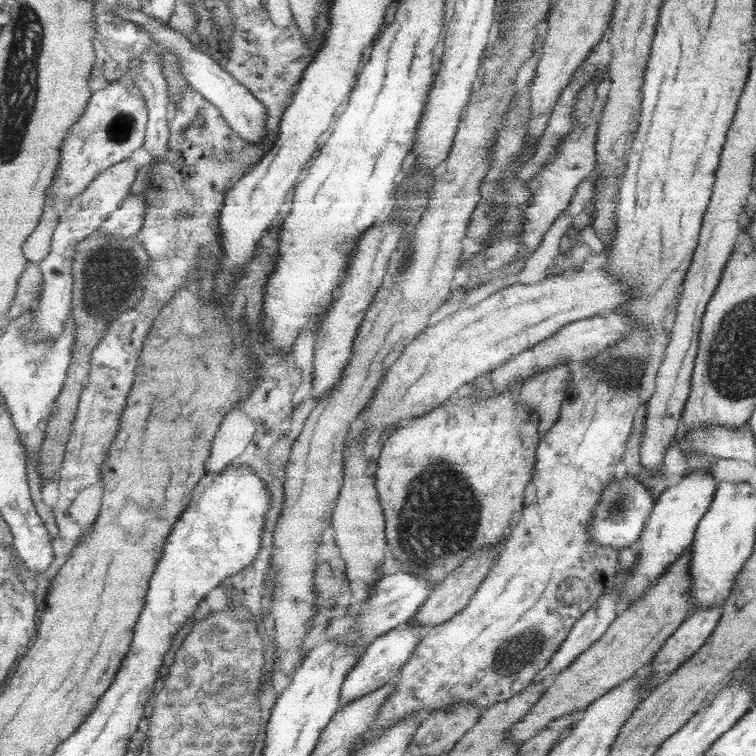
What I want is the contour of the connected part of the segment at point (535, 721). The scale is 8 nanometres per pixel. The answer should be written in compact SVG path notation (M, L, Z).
M690 546L644 590L637 600L621 607L605 632L591 646L578 654L563 671L558 672L547 682L547 688L538 698L537 704L509 730L510 740L520 744L537 734L549 721L571 712L579 714L596 698L603 696L611 688L631 678L635 671L648 665L664 640L691 612L691 601L688 597L689 562L691 562Z

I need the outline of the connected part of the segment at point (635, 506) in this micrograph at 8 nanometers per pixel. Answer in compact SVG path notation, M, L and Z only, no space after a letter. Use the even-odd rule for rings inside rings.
M624 474L623 478L612 478L599 495L595 508L591 511L590 522L588 522L590 541L602 547L617 550L633 544L640 535L653 505L651 495L638 479L630 474Z

